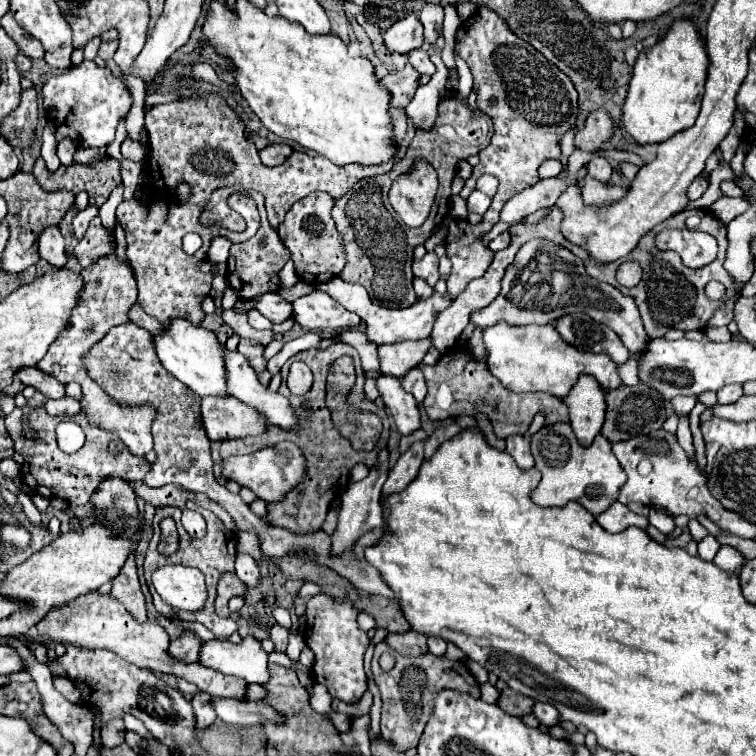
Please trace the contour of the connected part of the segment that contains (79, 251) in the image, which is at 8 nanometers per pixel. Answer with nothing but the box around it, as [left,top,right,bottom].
[74,216,114,268]

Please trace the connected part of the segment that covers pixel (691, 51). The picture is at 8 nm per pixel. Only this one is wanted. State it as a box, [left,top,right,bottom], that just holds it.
[622,18,708,144]

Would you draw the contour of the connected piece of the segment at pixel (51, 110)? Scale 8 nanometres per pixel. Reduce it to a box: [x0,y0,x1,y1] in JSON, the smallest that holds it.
[42,60,132,148]

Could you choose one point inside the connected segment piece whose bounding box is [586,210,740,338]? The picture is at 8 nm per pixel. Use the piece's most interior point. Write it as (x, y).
(670, 295)

